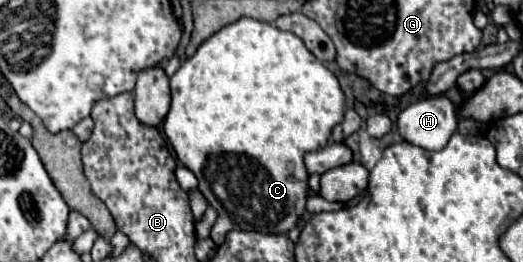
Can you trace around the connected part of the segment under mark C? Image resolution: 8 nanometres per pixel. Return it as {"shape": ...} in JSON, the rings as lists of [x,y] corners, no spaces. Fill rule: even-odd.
{"shape":[[[240,19],[236,23],[230,23],[216,31],[212,37],[208,37],[198,51],[188,57],[180,69],[170,77],[172,87],[172,107],[168,115],[164,117],[164,133],[174,147],[178,159],[182,165],[186,165],[196,177],[198,177],[198,189],[206,197],[206,201],[218,211],[218,219],[210,231],[210,237],[216,245],[220,245],[230,229],[244,229],[244,231],[260,231],[260,233],[288,233],[298,217],[304,213],[304,203],[308,195],[308,173],[304,167],[304,153],[318,151],[328,143],[328,137],[332,133],[332,127],[342,121],[344,117],[344,93],[338,85],[338,79],[332,71],[328,71],[298,39],[294,33],[280,31],[270,23],[258,23],[256,19]]]}

